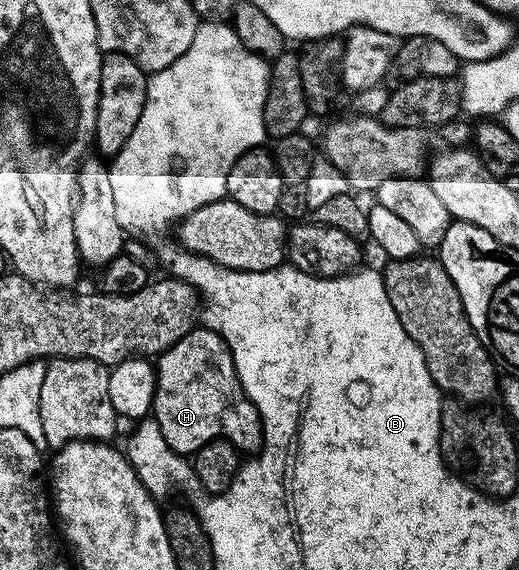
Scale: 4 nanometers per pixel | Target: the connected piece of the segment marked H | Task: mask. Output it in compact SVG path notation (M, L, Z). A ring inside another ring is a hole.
M192 328L181 342L169 346L169 350L159 353L155 364L155 402L153 419L159 427L162 443L176 454L194 454L210 440L227 440L243 454L255 454L263 446L263 424L259 420L259 411L255 403L245 394L233 354L229 346L209 328Z

